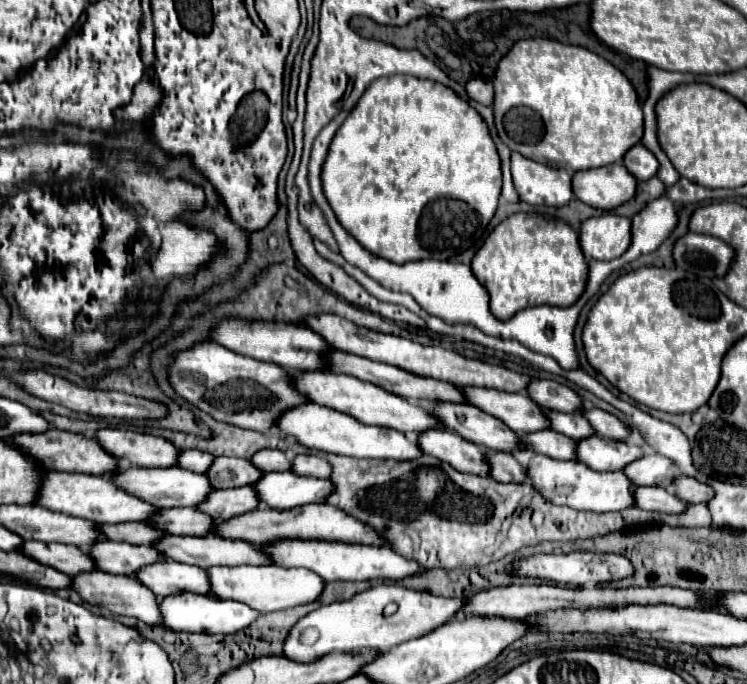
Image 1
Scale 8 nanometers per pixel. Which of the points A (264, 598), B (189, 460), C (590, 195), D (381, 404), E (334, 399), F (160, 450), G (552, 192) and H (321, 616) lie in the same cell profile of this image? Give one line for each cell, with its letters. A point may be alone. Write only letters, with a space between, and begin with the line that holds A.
A
B
C
D E
F
G
H

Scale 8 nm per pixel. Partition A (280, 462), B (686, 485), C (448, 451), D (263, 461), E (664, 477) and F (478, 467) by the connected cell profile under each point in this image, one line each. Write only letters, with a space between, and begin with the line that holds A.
A D
B
C F
E

